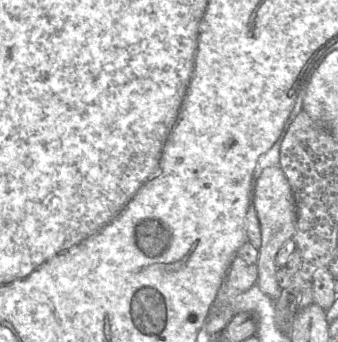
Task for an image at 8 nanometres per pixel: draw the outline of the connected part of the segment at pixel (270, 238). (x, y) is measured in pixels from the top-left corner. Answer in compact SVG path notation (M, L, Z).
M280 165L265 168L254 180L251 204L255 209L261 229L262 243L259 249L258 279L260 290L272 301L281 294L276 273L276 255L281 246L296 232L296 205L292 189Z

